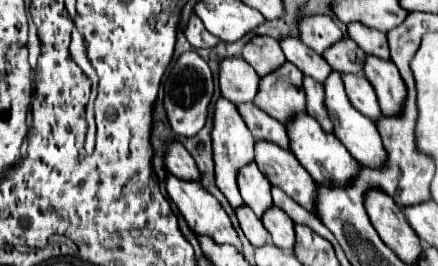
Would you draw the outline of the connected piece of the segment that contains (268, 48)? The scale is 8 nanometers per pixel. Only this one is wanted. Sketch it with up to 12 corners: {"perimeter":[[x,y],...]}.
{"perimeter":[[255,35],[243,59],[259,77],[283,65],[277,39]]}

